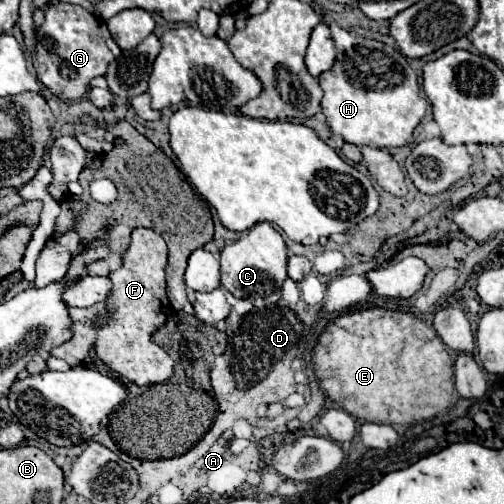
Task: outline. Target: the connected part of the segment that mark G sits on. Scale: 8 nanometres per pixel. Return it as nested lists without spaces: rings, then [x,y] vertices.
[[[51,2],[45,10],[45,22],[37,30],[37,58],[33,62],[39,82],[61,100],[81,100],[89,82],[105,76],[113,54],[119,48],[111,40],[107,24],[77,4]]]

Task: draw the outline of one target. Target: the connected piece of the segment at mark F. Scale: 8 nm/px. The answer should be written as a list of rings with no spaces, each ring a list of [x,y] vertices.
[[[135,228],[131,232],[131,244],[129,250],[123,256],[121,268],[111,272],[108,277],[113,283],[113,289],[109,294],[109,298],[105,302],[97,302],[89,308],[69,308],[69,316],[71,316],[71,338],[67,342],[63,342],[61,346],[53,348],[49,354],[55,358],[63,358],[67,360],[71,366],[79,366],[83,362],[83,358],[87,356],[89,350],[95,350],[97,356],[115,372],[119,372],[121,376],[125,376],[127,380],[135,382],[137,386],[151,386],[151,384],[161,384],[165,380],[169,380],[173,376],[173,358],[151,340],[151,334],[161,328],[165,324],[165,320],[169,318],[171,304],[169,298],[165,294],[165,264],[168,261],[168,247],[163,238],[149,230],[149,228]]]

